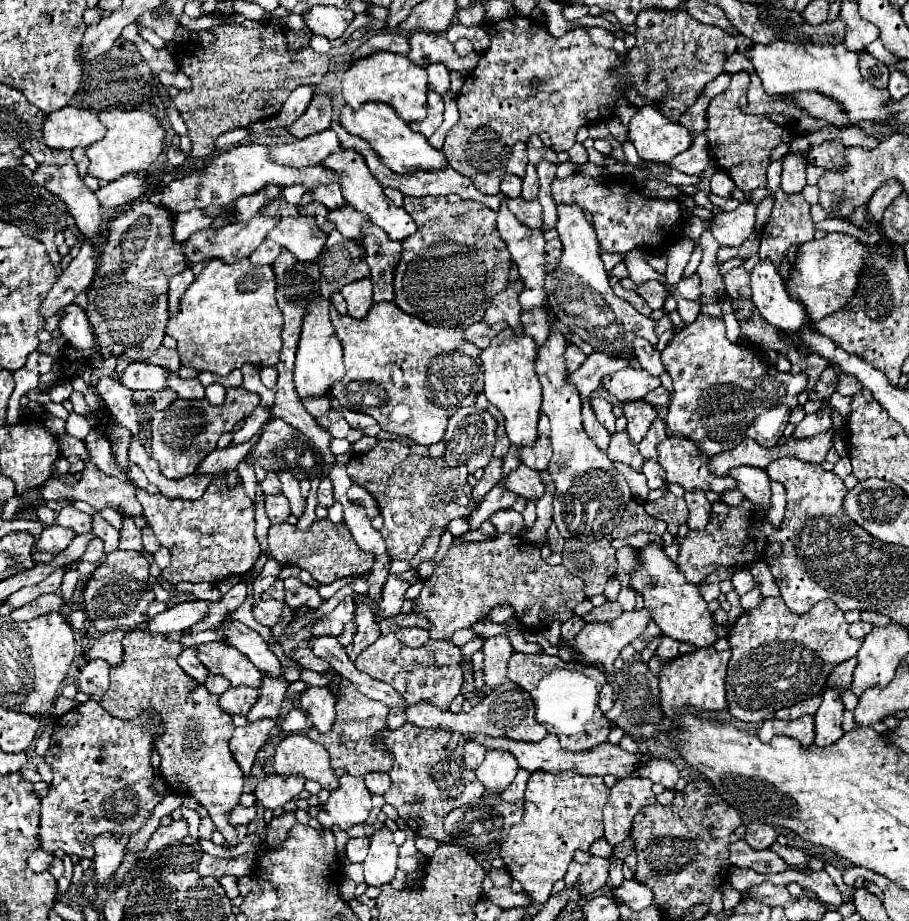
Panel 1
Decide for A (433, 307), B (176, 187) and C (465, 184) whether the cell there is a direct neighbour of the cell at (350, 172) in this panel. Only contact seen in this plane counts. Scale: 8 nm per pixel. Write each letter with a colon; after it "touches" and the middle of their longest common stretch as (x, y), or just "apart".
A: touches (412, 219)
B: touches (335, 170)
C: touches (366, 164)

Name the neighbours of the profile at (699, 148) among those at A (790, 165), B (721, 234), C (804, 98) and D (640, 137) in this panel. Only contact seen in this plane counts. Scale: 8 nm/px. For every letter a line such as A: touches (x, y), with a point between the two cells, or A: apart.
A: apart
B: apart
C: apart
D: touches (682, 152)

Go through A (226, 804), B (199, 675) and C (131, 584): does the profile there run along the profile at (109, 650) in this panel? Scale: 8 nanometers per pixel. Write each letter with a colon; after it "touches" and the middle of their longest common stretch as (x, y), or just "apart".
A: touches (123, 652)
B: apart
C: touches (112, 630)

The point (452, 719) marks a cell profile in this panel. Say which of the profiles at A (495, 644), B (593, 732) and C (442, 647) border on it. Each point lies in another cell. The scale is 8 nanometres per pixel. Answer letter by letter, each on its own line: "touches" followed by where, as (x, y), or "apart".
A: touches (500, 684)
B: touches (532, 703)
C: touches (429, 702)

